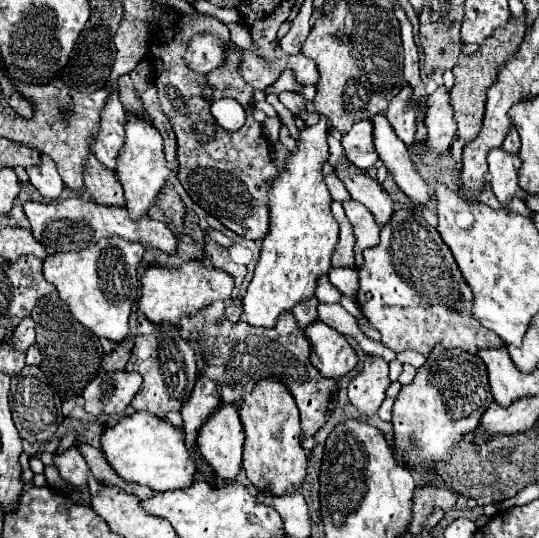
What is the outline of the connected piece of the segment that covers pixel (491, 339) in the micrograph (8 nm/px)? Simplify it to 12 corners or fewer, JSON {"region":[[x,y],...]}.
{"region":[[396,210],[358,306],[394,352],[498,348],[438,230]]}

